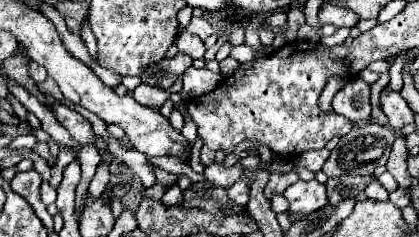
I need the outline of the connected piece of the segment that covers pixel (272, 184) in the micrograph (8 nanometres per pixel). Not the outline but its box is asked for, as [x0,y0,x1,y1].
[264,170,298,200]

